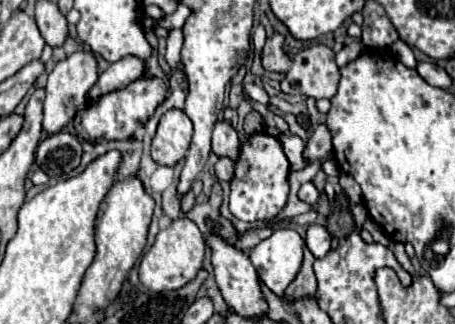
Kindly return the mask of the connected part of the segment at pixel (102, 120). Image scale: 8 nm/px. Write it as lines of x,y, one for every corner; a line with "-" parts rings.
142,76
136,82
128,84
122,90
114,90
102,98
98,98
94,104
88,104
88,108
82,112
80,116
80,124
86,130
86,134
90,136
90,140
126,140
130,138
136,128
144,126
150,116
154,114
154,110
168,98
168,84
158,78
158,76

